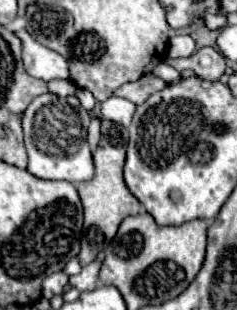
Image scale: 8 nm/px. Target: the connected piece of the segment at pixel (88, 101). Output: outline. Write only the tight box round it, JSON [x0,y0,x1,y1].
[75,88,96,112]

